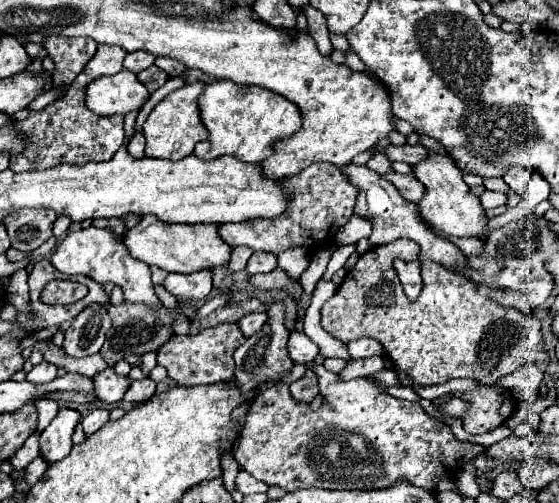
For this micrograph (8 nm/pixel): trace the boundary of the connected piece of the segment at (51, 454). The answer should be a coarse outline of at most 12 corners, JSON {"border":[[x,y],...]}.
{"border":[[62,408],[40,434],[40,456],[54,464],[70,454],[80,414]]}

